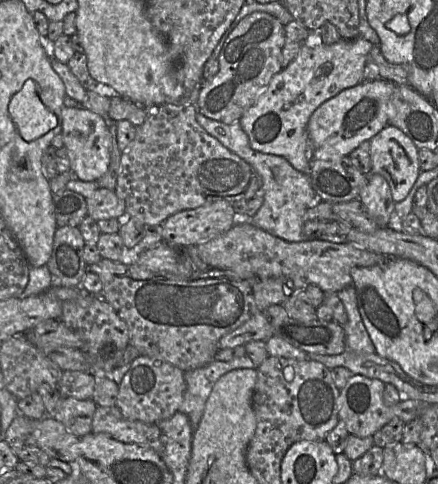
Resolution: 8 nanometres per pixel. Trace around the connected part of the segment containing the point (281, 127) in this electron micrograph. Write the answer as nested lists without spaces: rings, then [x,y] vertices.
[[[361,36],[347,40],[340,39],[332,45],[302,44],[301,49],[292,62],[274,75],[261,93],[257,101],[239,119],[240,125],[248,136],[251,147],[259,152],[282,156],[295,169],[309,176],[310,162],[313,158],[313,147],[309,142],[307,125],[313,112],[324,102],[341,91],[363,82],[364,68],[368,62],[368,54],[374,45]]]

